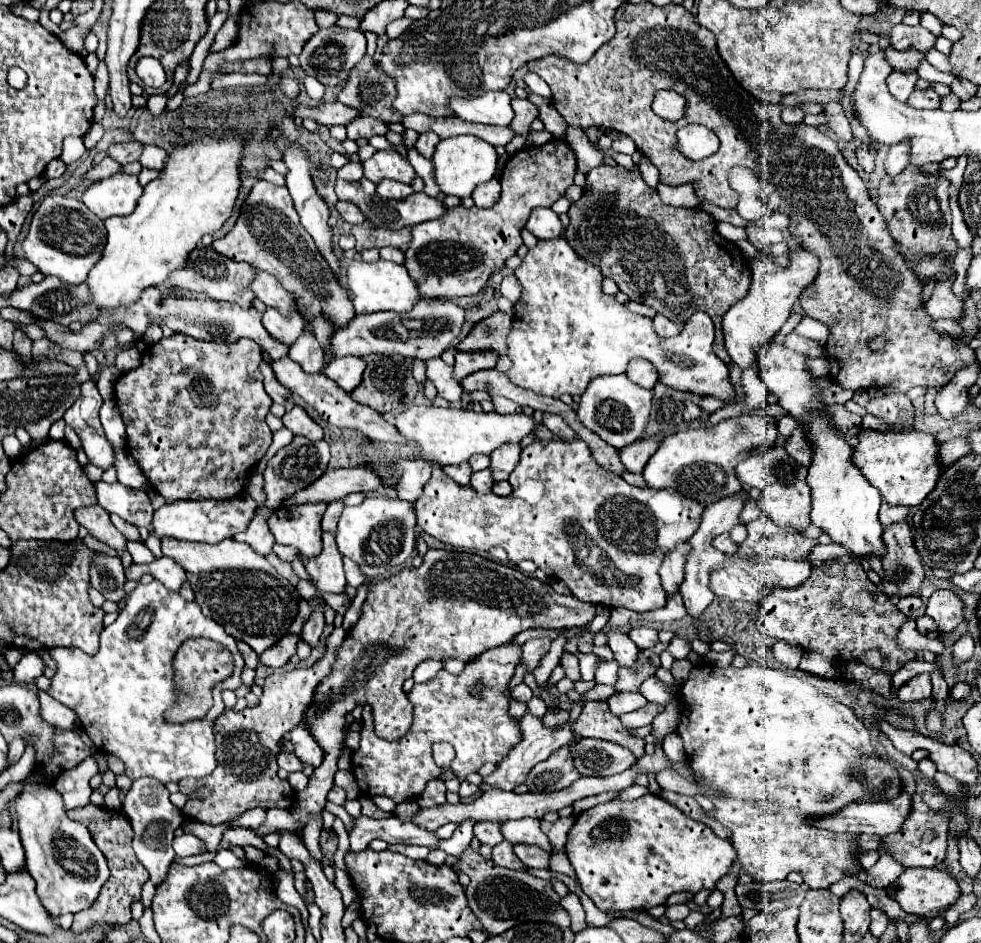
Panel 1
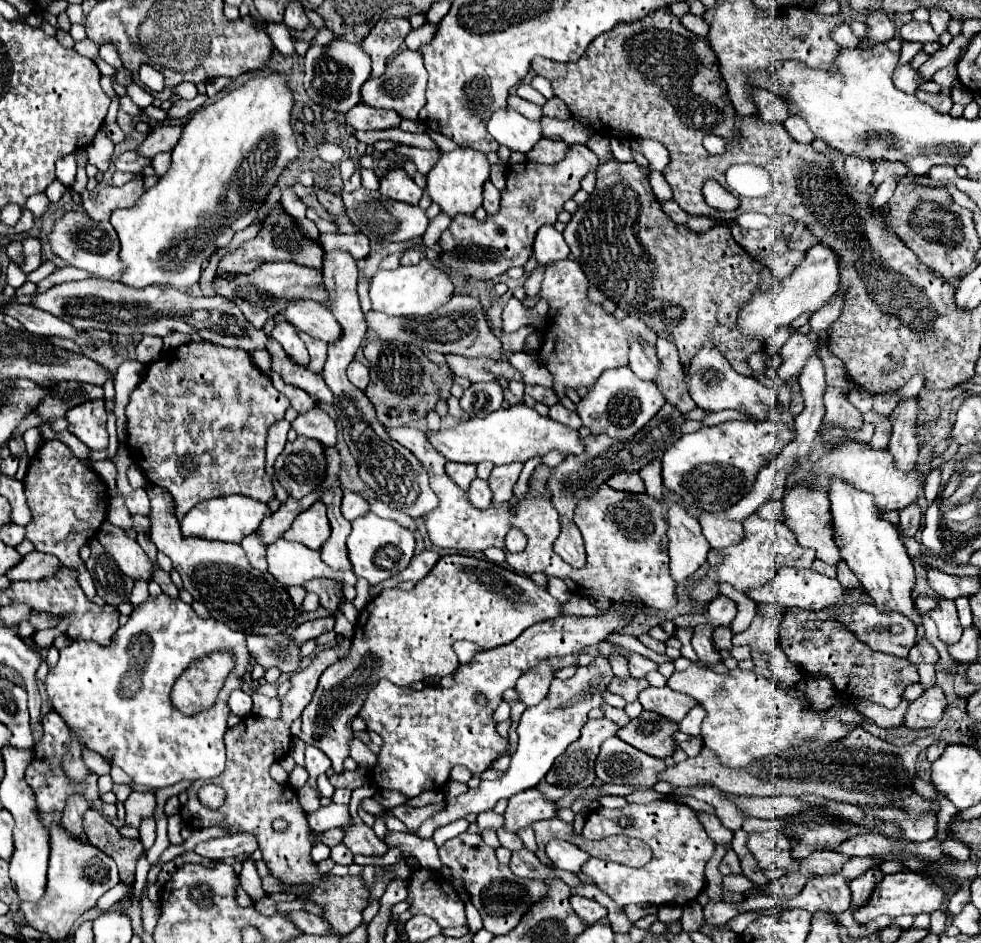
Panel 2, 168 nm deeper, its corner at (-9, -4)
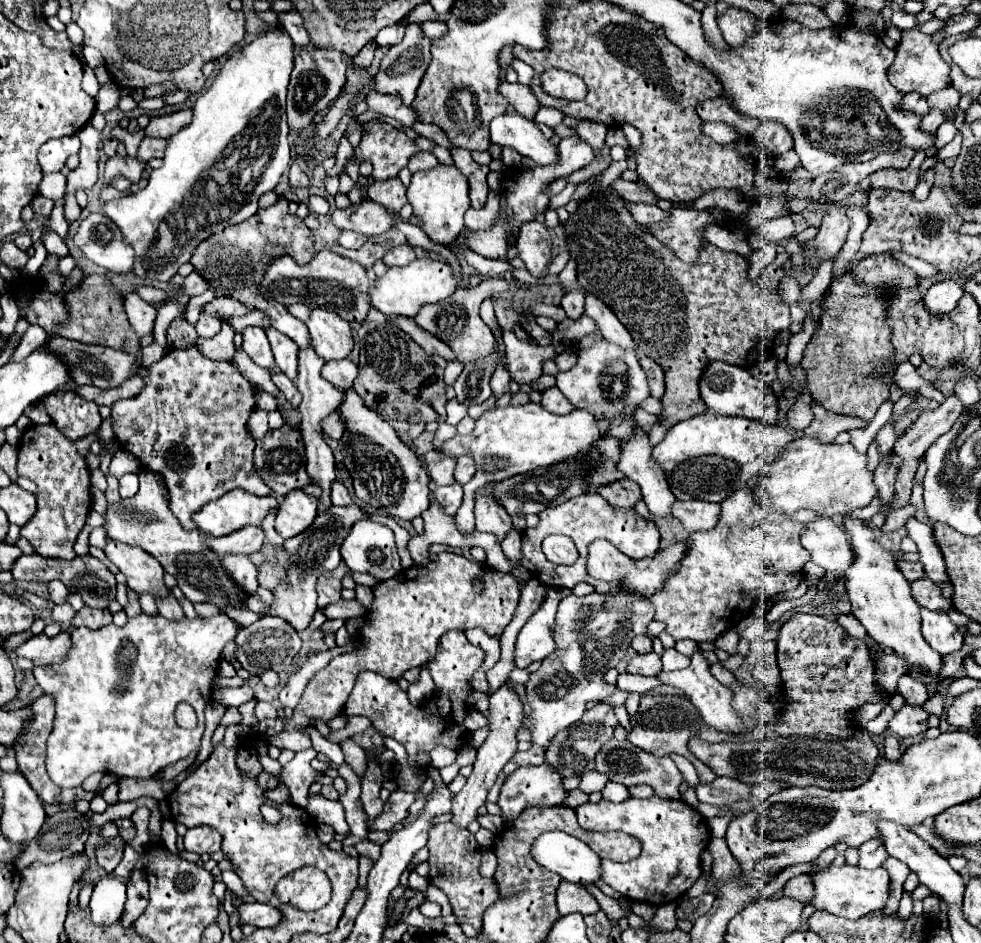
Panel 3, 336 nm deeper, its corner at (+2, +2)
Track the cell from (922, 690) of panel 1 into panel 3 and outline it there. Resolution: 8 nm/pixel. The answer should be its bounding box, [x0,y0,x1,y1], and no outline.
[890,704,928,736]

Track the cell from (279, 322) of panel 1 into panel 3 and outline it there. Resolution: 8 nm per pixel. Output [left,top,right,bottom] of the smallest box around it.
[266,328,298,382]

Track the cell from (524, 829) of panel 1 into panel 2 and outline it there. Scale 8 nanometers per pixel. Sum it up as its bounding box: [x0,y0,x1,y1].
[547,840,591,872]

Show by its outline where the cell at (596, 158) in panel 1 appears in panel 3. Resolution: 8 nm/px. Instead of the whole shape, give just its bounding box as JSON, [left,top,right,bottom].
[550,182,578,208]

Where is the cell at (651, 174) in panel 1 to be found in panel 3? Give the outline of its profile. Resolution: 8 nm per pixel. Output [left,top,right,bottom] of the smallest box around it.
[622,124,642,150]

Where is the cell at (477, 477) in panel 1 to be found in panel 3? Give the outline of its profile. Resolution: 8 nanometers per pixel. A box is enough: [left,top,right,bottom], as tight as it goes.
[434,482,464,514]

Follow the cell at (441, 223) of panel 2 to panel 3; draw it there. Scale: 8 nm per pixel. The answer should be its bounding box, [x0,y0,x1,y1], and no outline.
[382,244,416,266]

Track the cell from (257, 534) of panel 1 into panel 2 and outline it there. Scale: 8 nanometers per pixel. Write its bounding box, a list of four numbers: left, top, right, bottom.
[241,534,267,572]

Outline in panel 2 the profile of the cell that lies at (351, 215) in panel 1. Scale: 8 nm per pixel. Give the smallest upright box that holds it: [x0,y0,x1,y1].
[317,190,345,216]

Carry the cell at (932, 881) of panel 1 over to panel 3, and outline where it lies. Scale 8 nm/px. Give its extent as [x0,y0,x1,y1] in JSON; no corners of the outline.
[812,864,890,920]

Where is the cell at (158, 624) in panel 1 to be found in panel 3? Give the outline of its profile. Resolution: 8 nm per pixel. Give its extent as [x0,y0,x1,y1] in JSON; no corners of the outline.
[32,612,238,788]

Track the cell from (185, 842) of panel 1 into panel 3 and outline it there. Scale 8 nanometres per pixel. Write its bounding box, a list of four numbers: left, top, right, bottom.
[184,826,222,854]

